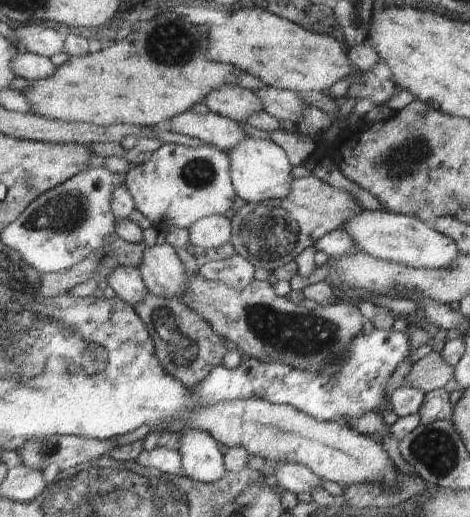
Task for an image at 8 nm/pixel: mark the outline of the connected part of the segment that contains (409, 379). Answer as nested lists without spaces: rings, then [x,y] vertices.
[[[431,350],[411,364],[411,369],[402,379],[403,386],[422,391],[424,394],[442,388],[453,379],[454,369],[443,361],[439,352]]]

